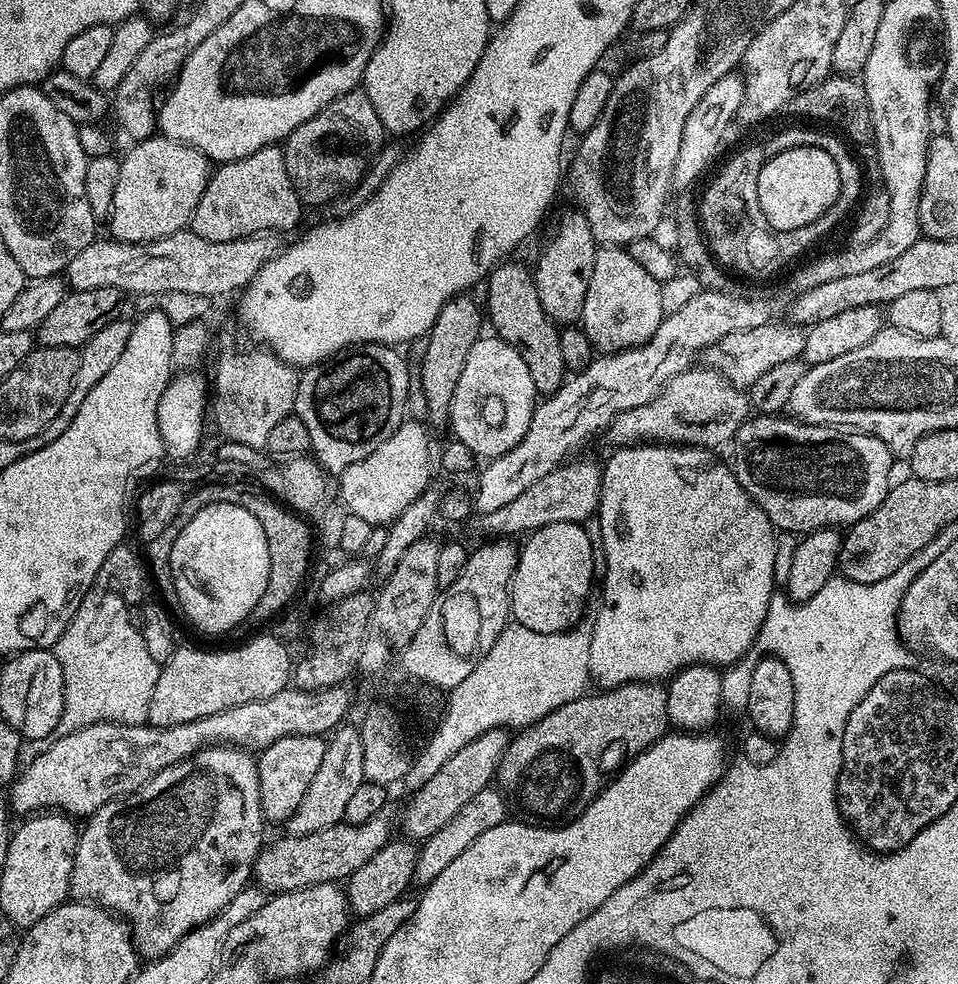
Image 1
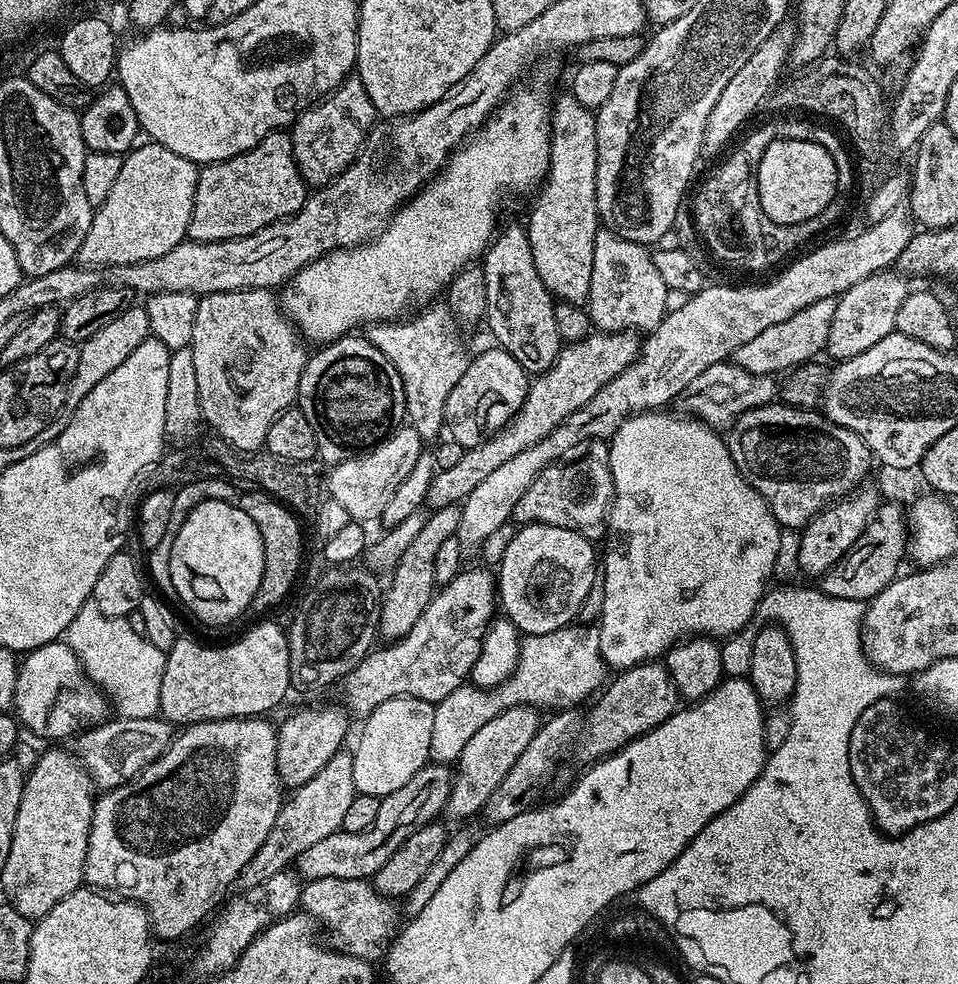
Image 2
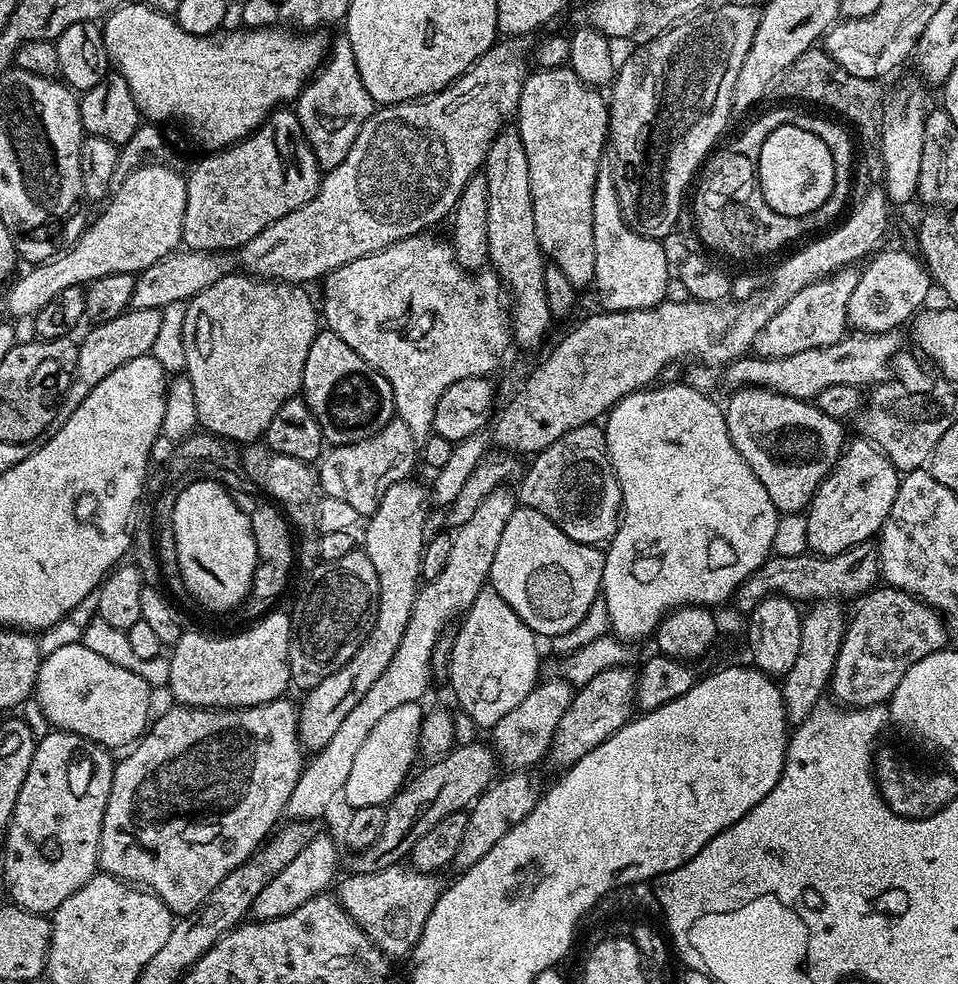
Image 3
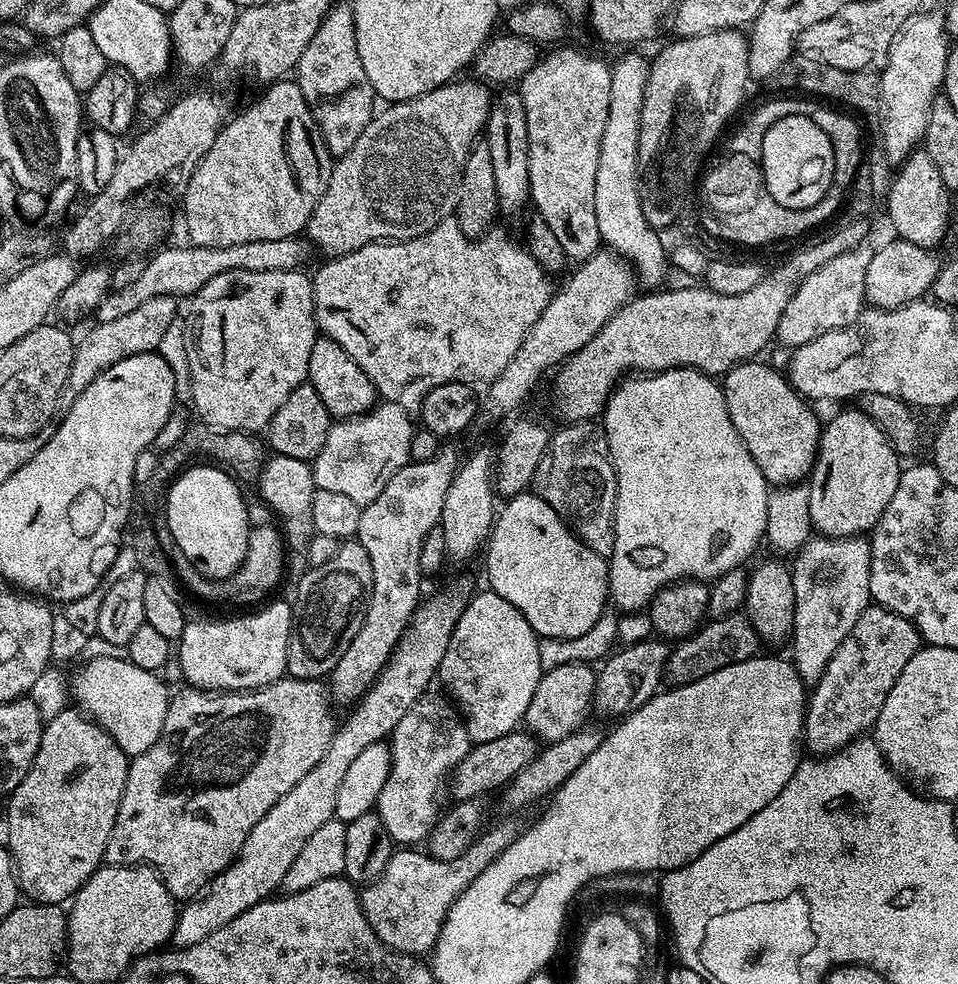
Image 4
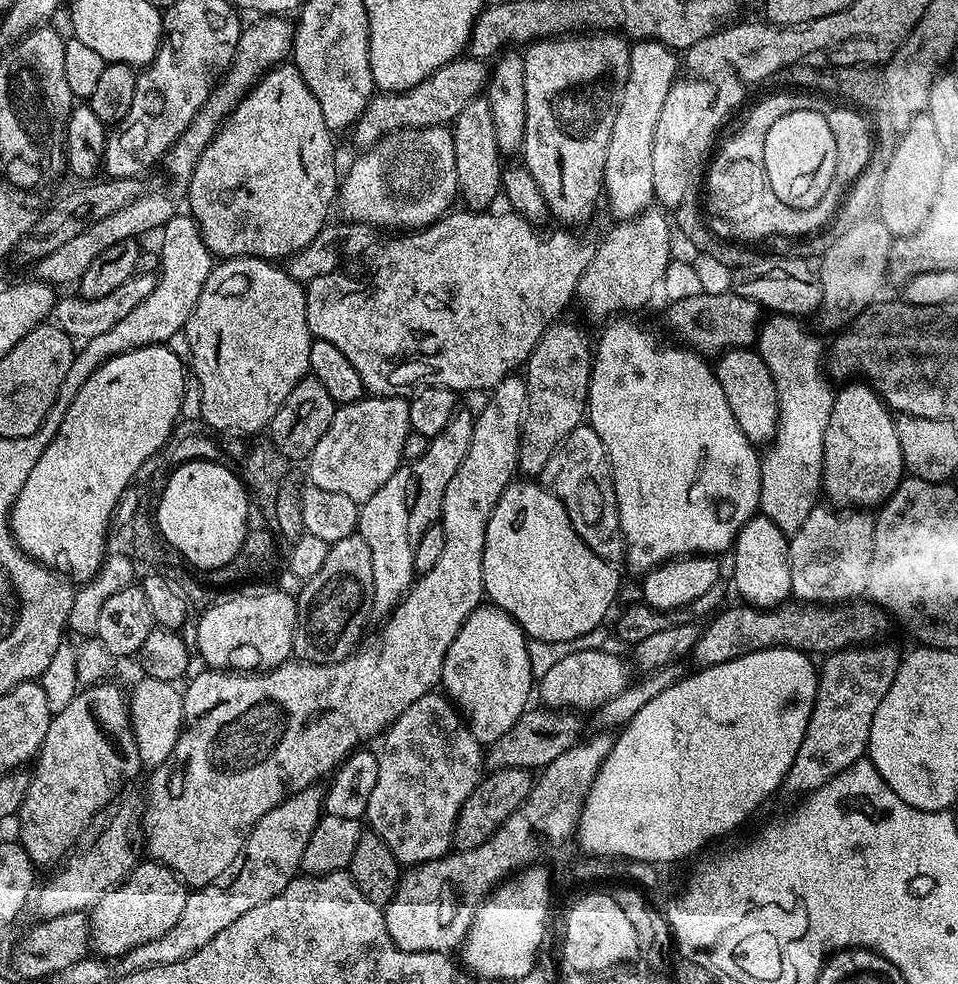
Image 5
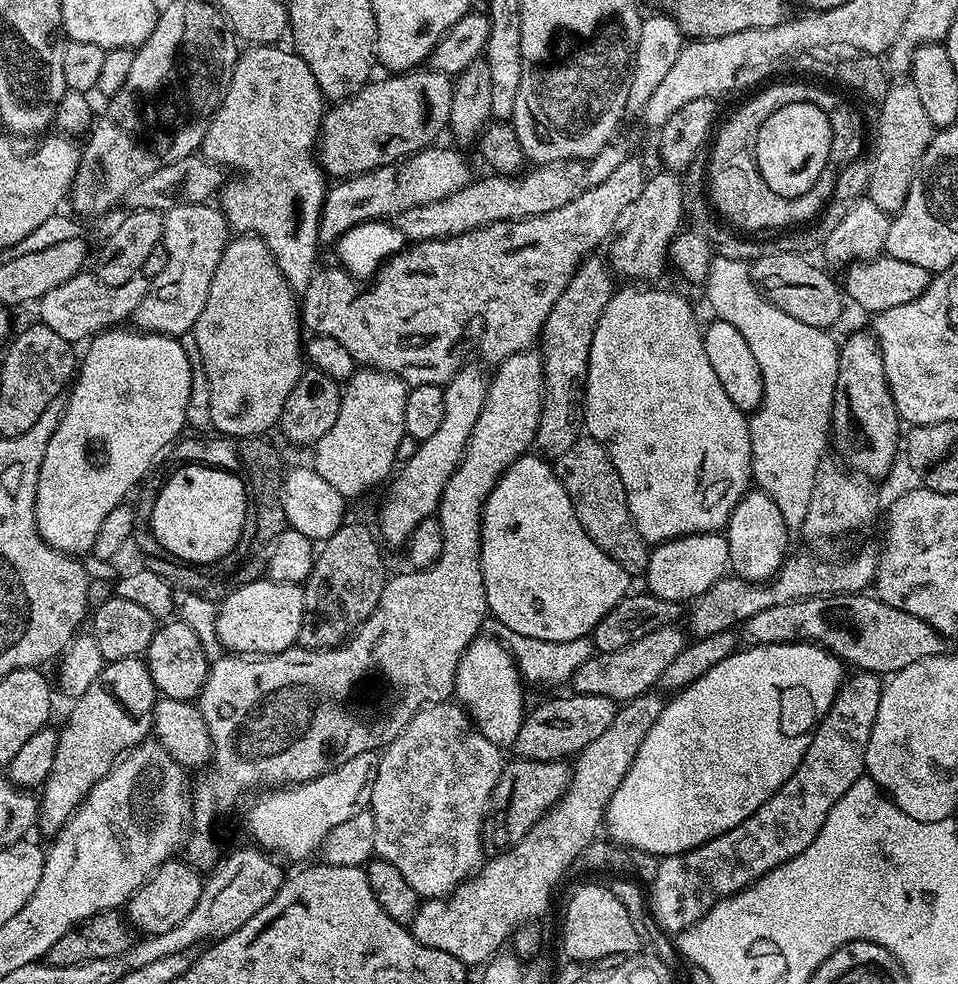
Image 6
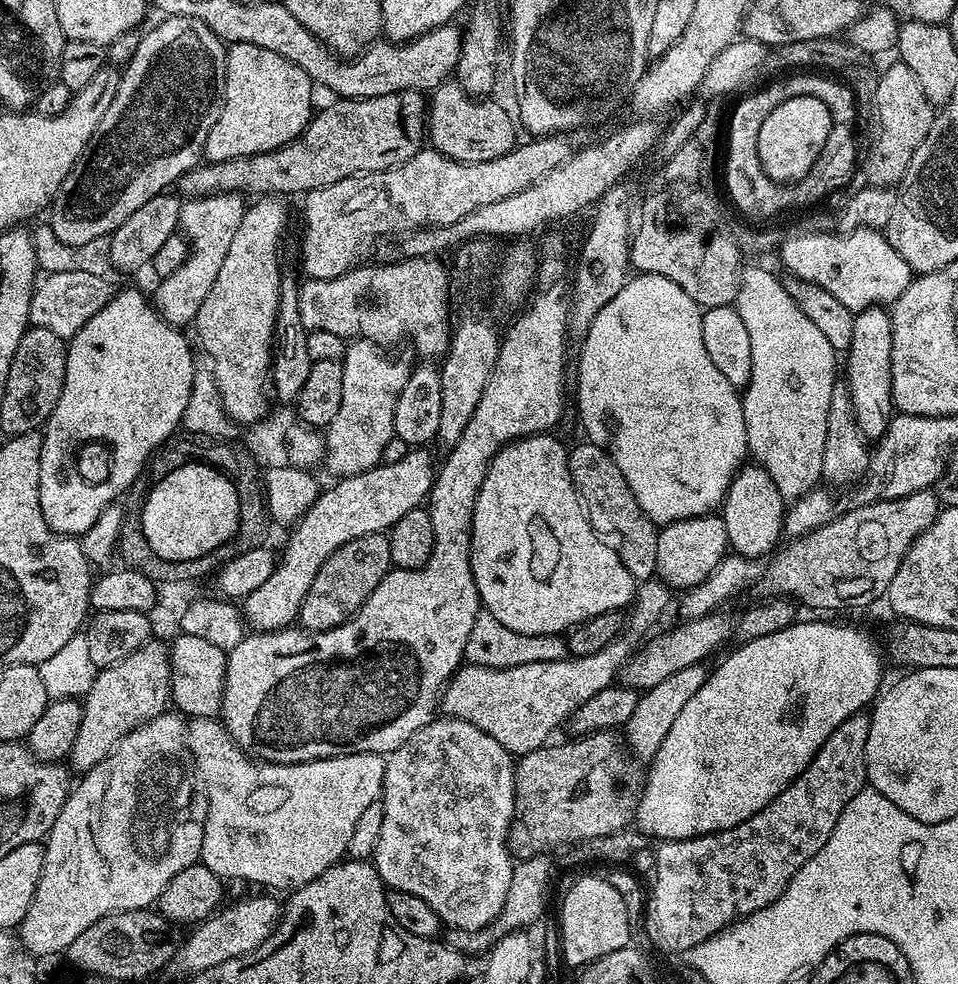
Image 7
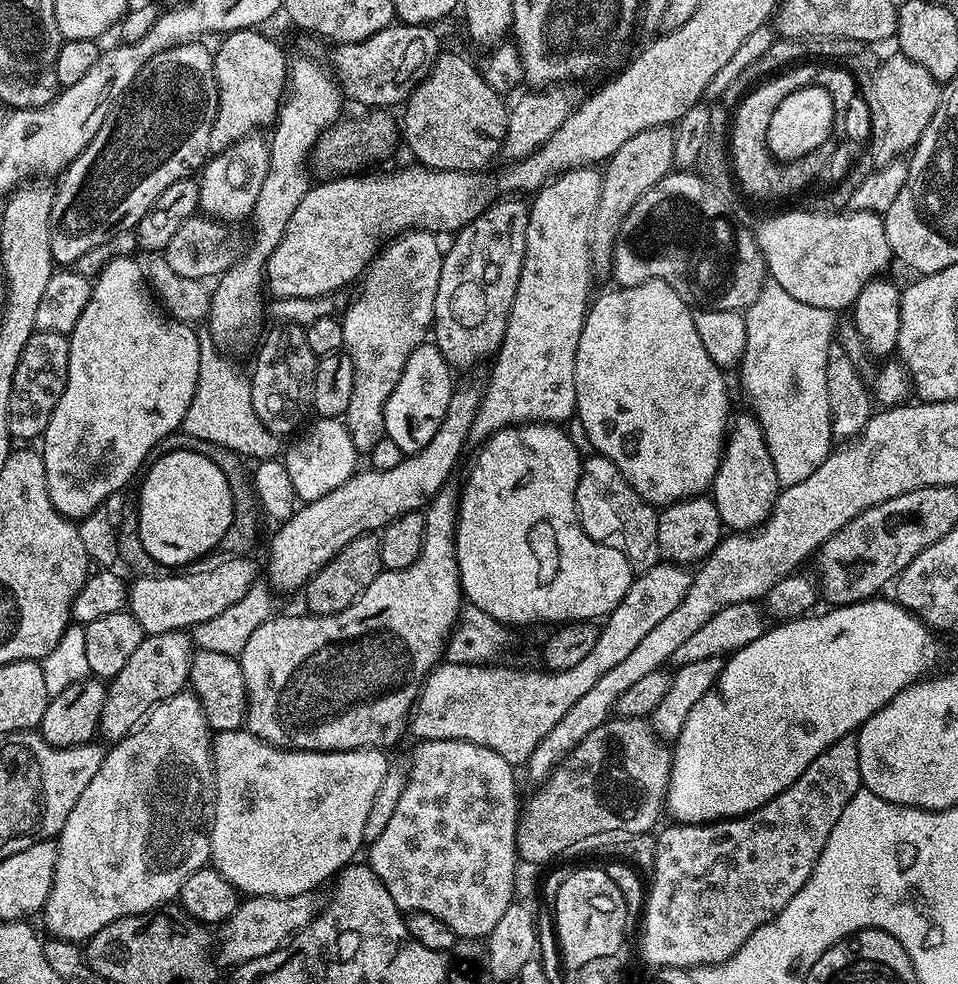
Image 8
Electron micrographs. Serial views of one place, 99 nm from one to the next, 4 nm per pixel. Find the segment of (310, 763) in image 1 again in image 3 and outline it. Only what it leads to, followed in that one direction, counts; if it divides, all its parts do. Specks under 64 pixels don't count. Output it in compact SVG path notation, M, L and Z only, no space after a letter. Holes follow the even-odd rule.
M409 478L390 486L382 502L378 502L372 515L367 517L368 529L364 532L362 550L368 555L370 562L374 562L374 574L378 574L376 623L366 634L362 646L354 650L354 658L350 658L346 666L334 670L330 678L322 678L318 686L303 693L304 701L299 701L298 704L298 735L301 748L309 753L320 752L326 742L334 738L338 725L345 720L346 714L350 714L350 710L354 710L354 706L358 706L366 690L370 690L370 686L378 682L382 670L390 666L390 658L394 658L398 642L402 642L406 622L410 622L414 598L422 584L420 559L426 543L424 523L428 520L429 500L429 489L425 485L423 488L416 478Z

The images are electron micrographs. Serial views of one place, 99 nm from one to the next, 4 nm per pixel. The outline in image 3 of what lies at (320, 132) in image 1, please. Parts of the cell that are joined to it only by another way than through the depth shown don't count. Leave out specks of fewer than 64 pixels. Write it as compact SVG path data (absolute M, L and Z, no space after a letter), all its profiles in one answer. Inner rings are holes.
M340 34L337 40L331 41L330 51L319 72L296 97L294 111L321 169L338 166L338 162L350 154L350 146L354 146L358 130L362 130L364 123L372 117L374 105L370 90L362 86L362 74L358 74L358 62L354 62L354 46L350 46L347 35Z

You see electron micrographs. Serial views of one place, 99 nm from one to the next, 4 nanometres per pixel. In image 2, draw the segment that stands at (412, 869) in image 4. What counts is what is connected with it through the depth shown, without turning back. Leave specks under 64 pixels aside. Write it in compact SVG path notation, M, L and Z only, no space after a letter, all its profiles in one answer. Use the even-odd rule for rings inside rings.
M318 878L307 881L300 890L299 907L318 921L319 927L332 935L331 947L369 962L383 961L402 924L402 912L389 897L376 889L375 883L354 878Z

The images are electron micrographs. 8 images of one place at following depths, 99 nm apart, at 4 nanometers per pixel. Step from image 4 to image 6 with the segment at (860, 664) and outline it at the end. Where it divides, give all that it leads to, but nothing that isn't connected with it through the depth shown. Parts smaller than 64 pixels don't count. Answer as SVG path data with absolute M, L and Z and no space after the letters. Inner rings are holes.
M857 671L855 675L856 676L849 675L844 683L841 684L838 694L830 706L830 710L821 718L820 725L818 725L815 732L812 733L812 741L806 750L806 754L802 758L802 762L798 766L798 770L794 770L794 774L790 774L788 781L783 784L765 804L758 806L758 810L754 810L754 814L750 814L750 818L746 818L741 824L734 826L734 830L726 830L726 834L722 834L718 838L714 838L710 842L706 842L702 846L698 846L689 852L674 854L673 856L666 856L661 859L660 865L658 866L658 874L650 882L650 916L661 929L664 927L666 931L673 932L673 934L686 931L690 926L694 926L698 923L719 900L723 900L726 896L733 896L735 892L741 892L743 888L748 888L756 880L761 880L770 870L782 866L790 858L802 854L802 850L806 850L806 846L810 846L814 842L814 838L818 838L818 834L826 822L826 814L834 806L834 802L838 802L838 798L842 798L842 794L846 794L846 790L850 790L850 786L854 786L854 782L861 779L866 772L864 766L866 746L870 742L870 730L874 730L874 718L878 718L878 702L880 701L882 691L882 680L881 677L874 672Z

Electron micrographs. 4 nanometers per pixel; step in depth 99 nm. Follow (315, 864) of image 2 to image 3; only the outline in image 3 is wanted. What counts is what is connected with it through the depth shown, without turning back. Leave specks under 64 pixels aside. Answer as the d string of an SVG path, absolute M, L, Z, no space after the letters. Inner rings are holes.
M460 742L453 747L452 751L444 756L435 757L428 765L417 771L405 783L404 787L396 793L395 798L388 801L386 805L386 823L382 830L382 836L378 838L378 842L374 842L374 846L370 846L366 850L355 853L351 858L352 872L381 872L384 868L391 868L399 865L400 860L409 855L413 846L418 842L418 838L422 838L422 834L426 834L426 830L430 830L430 826L442 822L442 818L446 818L446 814L454 814L455 812L465 811L478 797L484 793L493 780L497 779L498 757L487 743L476 744L477 742Z

